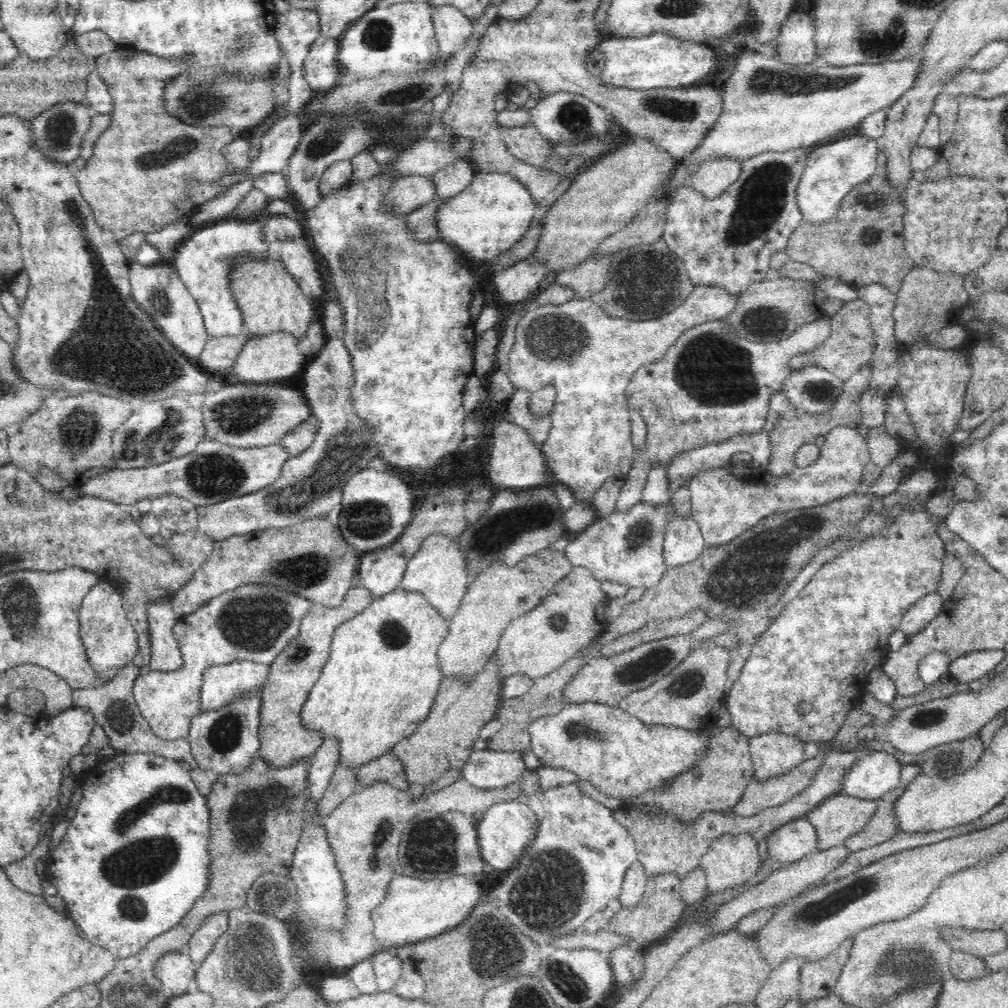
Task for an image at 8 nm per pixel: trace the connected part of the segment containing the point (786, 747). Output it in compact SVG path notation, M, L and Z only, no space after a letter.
M760 734L750 739L754 779L782 776L805 761L805 742L787 734Z

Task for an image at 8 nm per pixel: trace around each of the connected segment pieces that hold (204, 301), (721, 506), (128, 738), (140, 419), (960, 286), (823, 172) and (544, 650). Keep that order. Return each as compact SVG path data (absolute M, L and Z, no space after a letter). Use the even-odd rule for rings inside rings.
M226 218L216 221L216 224L209 228L195 227L191 236L174 250L174 254L168 261L163 260L158 249L145 242L137 250L135 262L146 267L163 263L170 264L177 271L189 293L196 299L208 337L214 339L224 336L240 336L243 334L242 330L245 329L242 311L238 309L238 303L230 287L233 266L228 261L240 254L245 254L250 258L270 256L270 246L263 236L263 222L243 222L237 218Z
M836 426L826 434L816 462L810 466L796 467L780 479L774 479L767 469L753 465L723 466L698 472L689 481L690 515L699 524L706 546L728 544L763 518L786 513L787 510L812 509L851 495L861 486L864 468L870 461L868 443L859 429Z
M134 663L120 667L118 674L110 679L104 687L80 688L73 690L73 706L90 711L96 724L105 730L110 741L110 747L123 753L153 753L169 760L194 763L191 745L186 738L164 740L160 738L143 718L139 706L133 696L133 688L139 677L140 667Z
M178 395L162 402L144 402L138 412L114 430L112 459L116 468L137 469L159 465L190 454L204 439L205 424L200 409L196 409Z
M915 267L906 276L896 293L894 335L898 348L914 343L919 335L928 336L960 320L961 311L968 304L965 291L966 276L932 271L926 267Z
M860 134L815 146L815 149L808 154L797 188L798 208L806 223L820 225L837 216L846 194L874 174L880 145L880 141Z
M575 566L566 578L563 578L542 599L534 610L514 618L504 630L495 650L497 669L500 678L514 674L525 674L532 679L548 676L553 670L570 660L580 649L584 649L606 626L603 615L608 597L587 568ZM564 616L564 628L558 630L550 624L550 618Z

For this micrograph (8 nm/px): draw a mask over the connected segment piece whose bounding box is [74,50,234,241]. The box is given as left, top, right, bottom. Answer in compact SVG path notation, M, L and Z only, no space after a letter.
M116 50L102 56L95 58L95 68L100 75L100 78L108 85L110 94L112 95L114 104L111 112L110 126L96 139L92 156L87 160L86 166L83 170L75 170L75 177L80 187L82 195L84 195L85 202L91 207L94 212L95 220L97 224L104 228L105 231L110 231L113 236L118 240L124 240L128 236L136 233L154 233L163 230L168 224L173 224L179 219L190 219L197 210L190 197L188 197L188 187L186 187L186 180L193 178L199 182L218 182L224 174L227 174L230 170L230 166L221 151L224 145L234 140L232 130L230 126L222 125L215 127L194 127L186 122L182 122L179 118L168 114L164 108L165 101L165 86L175 76L178 76L184 70L188 70L189 64L187 62L179 62L179 60L168 60L167 58L156 56L148 52L134 51L132 58L123 58L121 54Z

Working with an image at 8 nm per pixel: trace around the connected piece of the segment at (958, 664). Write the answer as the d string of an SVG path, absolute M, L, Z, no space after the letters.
M1003 648L971 652L956 658L949 666L949 672L960 683L969 685L975 680L984 681L987 674L1006 658Z

